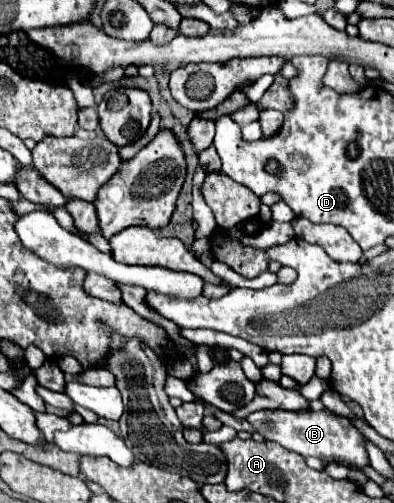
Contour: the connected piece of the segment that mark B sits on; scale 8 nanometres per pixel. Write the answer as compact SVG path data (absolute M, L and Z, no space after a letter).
M255 411L247 417L247 421L255 427L257 433L261 433L267 441L275 441L281 447L295 451L303 457L317 457L317 459L347 459L347 463L365 467L369 465L369 457L363 445L363 435L349 423L349 419L343 419L329 411Z

